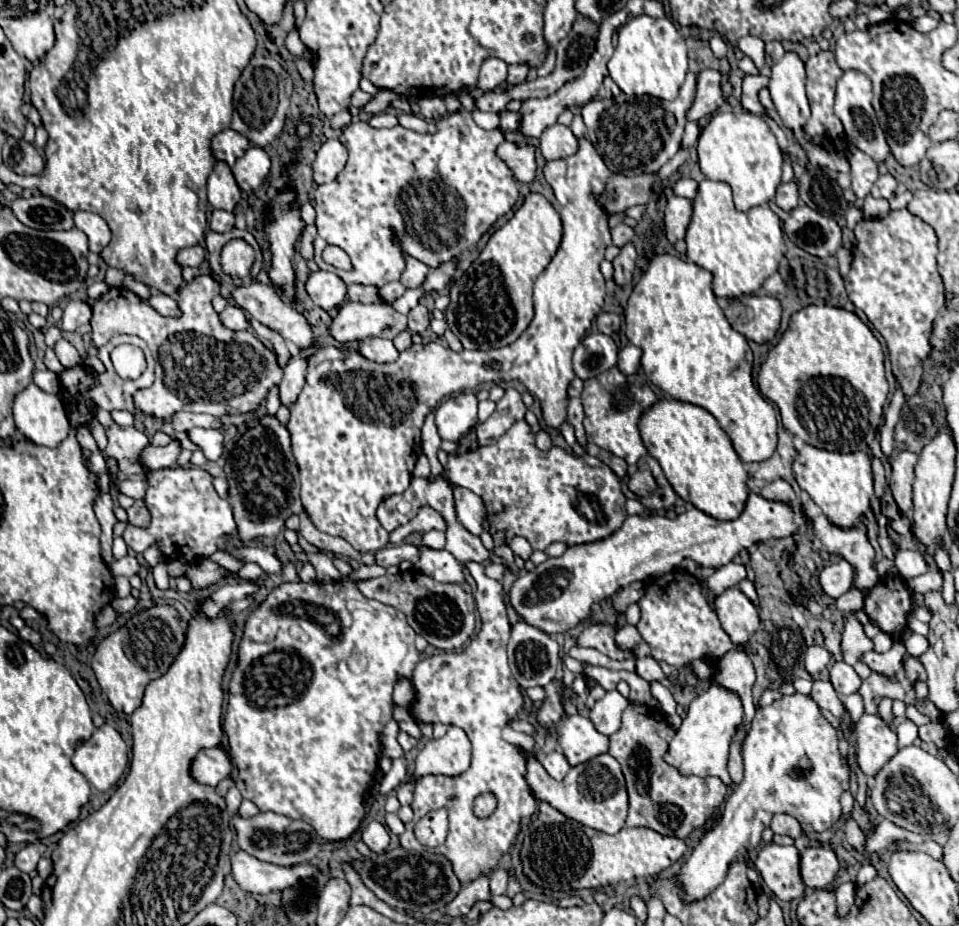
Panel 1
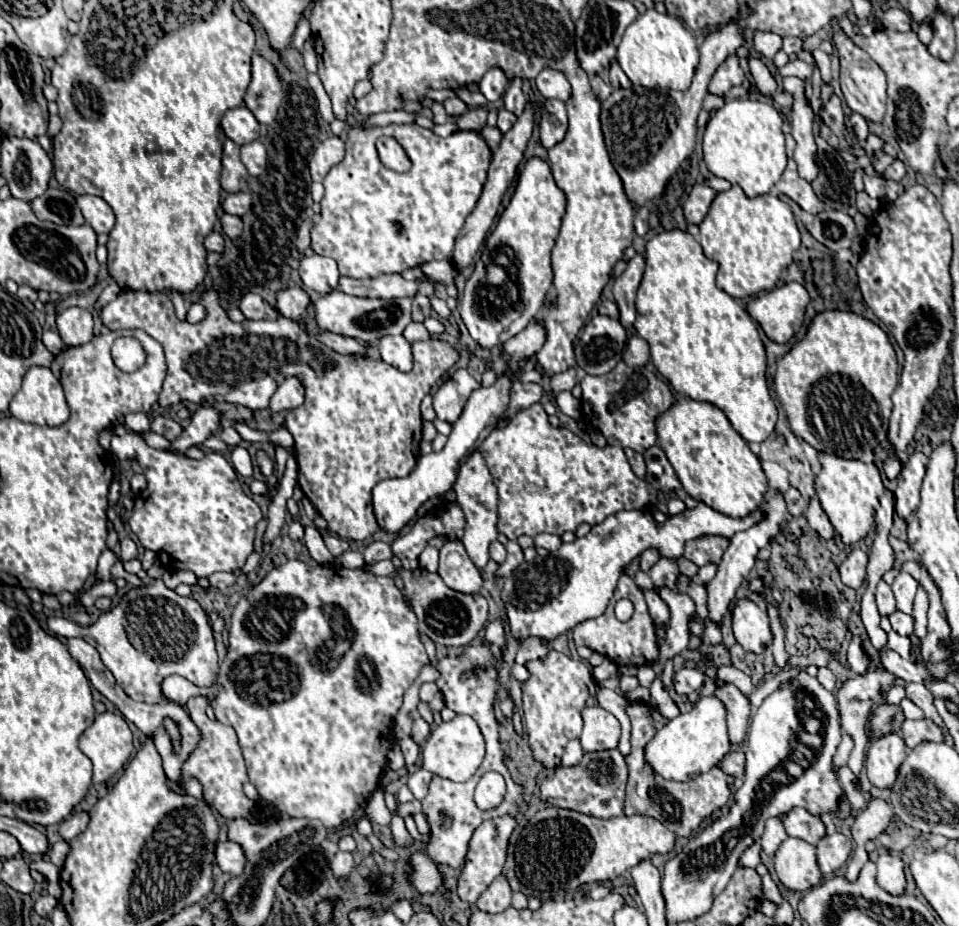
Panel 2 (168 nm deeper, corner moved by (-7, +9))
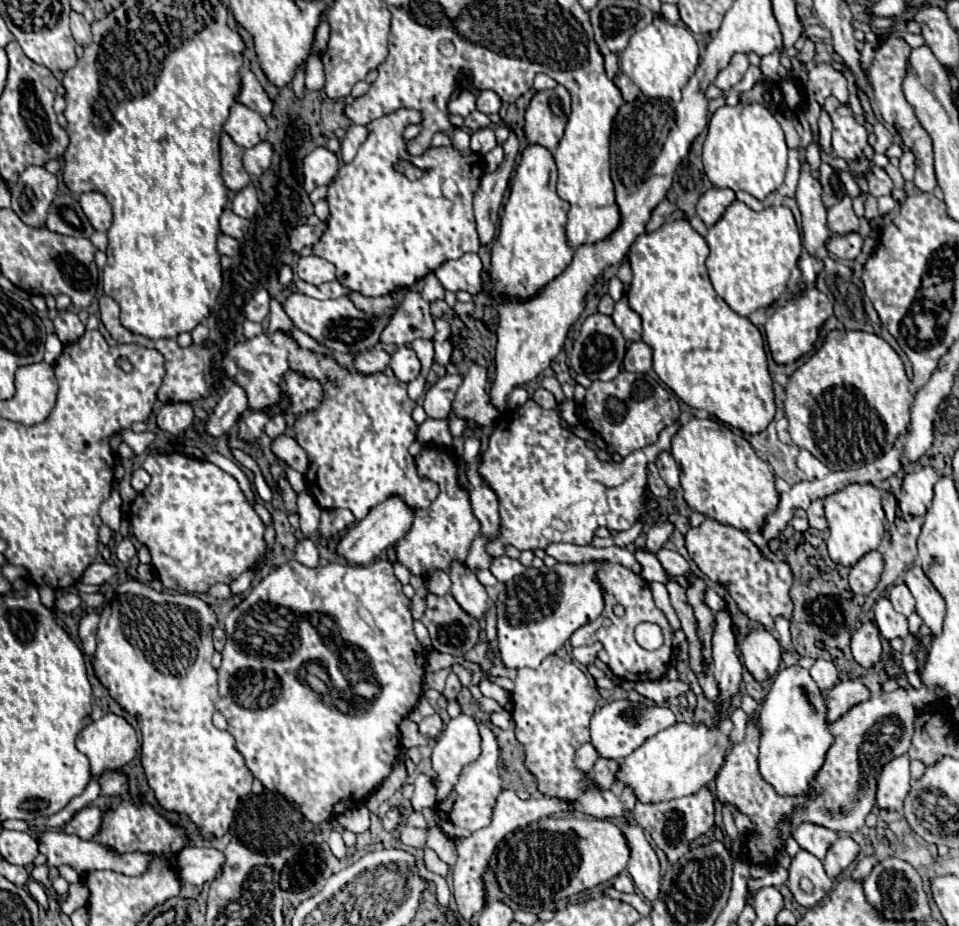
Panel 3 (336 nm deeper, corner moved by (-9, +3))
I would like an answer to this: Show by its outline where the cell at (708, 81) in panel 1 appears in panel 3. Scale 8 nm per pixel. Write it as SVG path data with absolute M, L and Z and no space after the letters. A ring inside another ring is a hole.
M745 53L733 55L729 65L717 73L713 85L717 85L721 91L729 91L733 85L737 85L743 79L747 67L749 67L749 59Z

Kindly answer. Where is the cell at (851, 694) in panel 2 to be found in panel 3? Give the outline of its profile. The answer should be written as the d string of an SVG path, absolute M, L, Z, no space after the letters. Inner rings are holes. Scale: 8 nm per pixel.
M841 681L825 695L827 705L827 721L837 721L843 713L847 713L853 705L869 699L869 689L859 681Z

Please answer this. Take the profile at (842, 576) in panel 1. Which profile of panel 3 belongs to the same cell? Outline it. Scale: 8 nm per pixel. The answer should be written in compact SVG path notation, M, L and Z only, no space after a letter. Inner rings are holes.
M879 551L867 553L863 559L857 561L857 565L849 571L849 585L855 595L869 595L881 577L883 571L883 555Z

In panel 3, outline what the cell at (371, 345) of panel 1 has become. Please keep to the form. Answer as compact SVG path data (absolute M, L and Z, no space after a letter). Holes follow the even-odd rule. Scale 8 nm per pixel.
M399 347L393 355L391 355L391 365L389 365L395 373L395 377L403 383L413 381L419 373L421 373L421 363L415 355L413 349L409 347Z

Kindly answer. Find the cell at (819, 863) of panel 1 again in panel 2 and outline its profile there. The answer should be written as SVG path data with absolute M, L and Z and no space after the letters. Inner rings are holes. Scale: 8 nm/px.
M833 833L833 835L825 835L819 843L817 843L817 863L823 875L829 875L837 869L841 869L849 855L853 851L851 839L847 839L843 833Z

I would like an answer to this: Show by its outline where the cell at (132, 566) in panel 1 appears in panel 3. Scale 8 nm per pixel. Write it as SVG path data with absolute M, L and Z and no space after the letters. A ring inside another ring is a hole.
M121 539L121 543L119 543L117 549L115 549L115 555L119 557L119 561L127 563L127 561L131 561L131 559L137 555L137 549L135 549L135 545L131 543L131 539Z

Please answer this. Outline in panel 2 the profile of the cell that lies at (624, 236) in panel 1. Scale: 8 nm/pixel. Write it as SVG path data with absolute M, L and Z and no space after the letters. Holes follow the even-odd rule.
M639 207L635 211L635 233L643 237L647 233L647 229L649 229L649 225L647 225L647 209Z

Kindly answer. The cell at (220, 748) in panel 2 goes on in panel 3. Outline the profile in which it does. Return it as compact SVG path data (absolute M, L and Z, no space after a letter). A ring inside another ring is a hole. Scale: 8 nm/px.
M129 579L115 589L111 603L101 609L97 631L97 651L91 659L95 677L109 695L137 719L143 743L141 765L157 803L173 813L187 815L201 833L201 839L219 839L229 831L235 817L239 797L251 793L253 775L245 765L243 755L235 747L229 731L221 731L211 723L217 701L217 671L211 665L213 657L213 625L217 617L213 609L199 597L189 593L155 591L149 585Z

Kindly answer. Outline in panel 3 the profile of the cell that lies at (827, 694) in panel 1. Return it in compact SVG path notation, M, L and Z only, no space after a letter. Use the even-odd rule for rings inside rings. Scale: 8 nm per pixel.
M817 659L815 665L811 667L811 677L815 679L815 683L819 685L821 691L829 691L837 681L837 669L831 661L825 661L825 659Z

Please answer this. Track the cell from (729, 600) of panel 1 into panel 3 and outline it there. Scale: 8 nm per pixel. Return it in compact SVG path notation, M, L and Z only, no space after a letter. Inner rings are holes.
M755 629L741 641L739 649L743 653L743 665L755 681L767 681L777 673L781 663L781 647L773 633Z

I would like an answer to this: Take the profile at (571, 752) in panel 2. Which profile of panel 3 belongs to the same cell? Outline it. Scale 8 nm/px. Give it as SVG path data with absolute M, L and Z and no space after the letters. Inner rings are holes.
M591 743L583 745L583 747L577 749L577 753L575 753L575 765L577 765L581 771L591 771L597 759L599 759L597 749L595 749Z

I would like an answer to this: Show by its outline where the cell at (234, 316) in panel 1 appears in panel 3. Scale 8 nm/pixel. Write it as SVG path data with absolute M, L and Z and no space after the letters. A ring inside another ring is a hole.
M265 289L257 291L251 297L251 301L248 301L244 306L243 312L245 318L249 319L249 321L255 321L255 323L262 323L270 312L269 302L270 295Z

